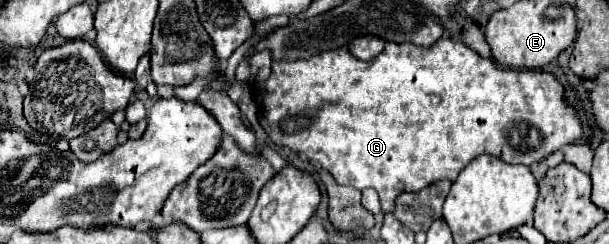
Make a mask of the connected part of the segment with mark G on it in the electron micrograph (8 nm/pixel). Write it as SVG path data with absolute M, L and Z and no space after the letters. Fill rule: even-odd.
M439 38L431 48L421 48L411 42L387 42L383 52L373 58L371 62L363 62L353 58L353 54L345 48L337 50L327 50L321 54L315 54L305 60L273 60L271 62L271 76L263 82L261 86L261 108L259 108L259 124L267 132L273 144L277 146L287 146L289 150L295 150L299 154L305 154L311 162L319 164L323 170L327 170L337 184L347 184L357 190L365 188L375 188L381 200L383 212L393 212L395 200L401 192L419 192L421 188L429 186L431 182L437 180L455 180L457 174L467 166L473 158L481 156L483 152L489 156L497 156L499 160L507 164L523 164L523 166L533 166L539 162L539 158L563 148L565 144L573 144L577 138L581 138L583 128L579 124L579 118L575 116L575 110L563 100L563 86L555 80L553 74L547 72L531 72L531 70L507 70L497 66L493 60L481 58L475 50L469 46L455 42L451 38Z

